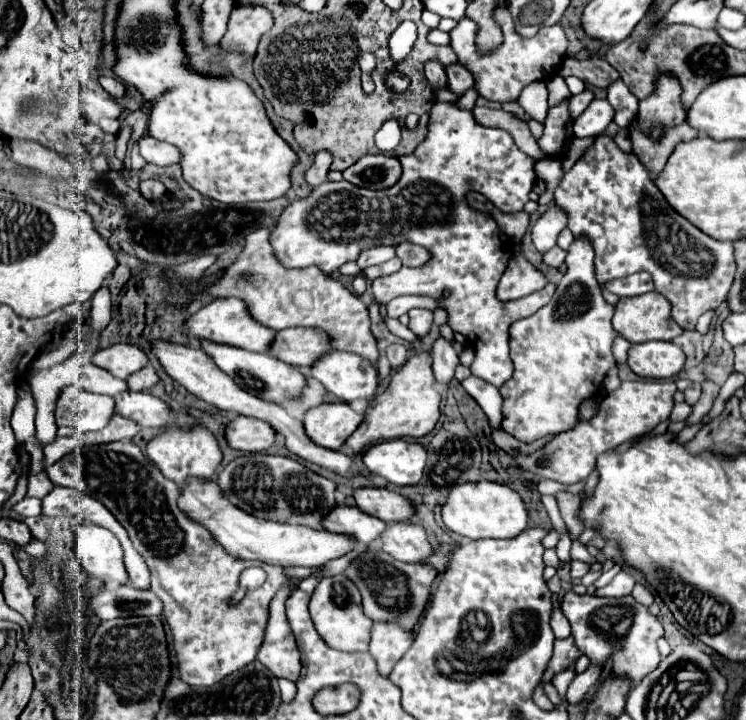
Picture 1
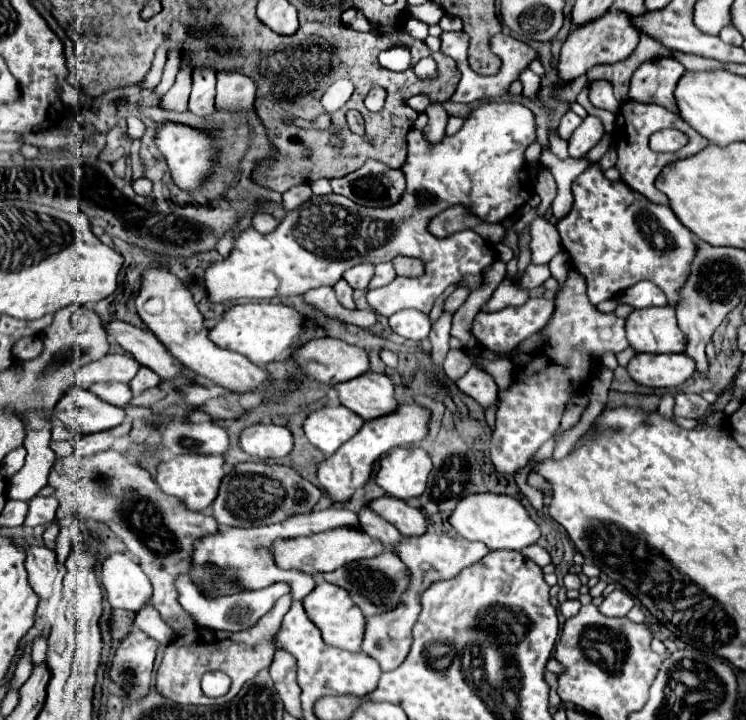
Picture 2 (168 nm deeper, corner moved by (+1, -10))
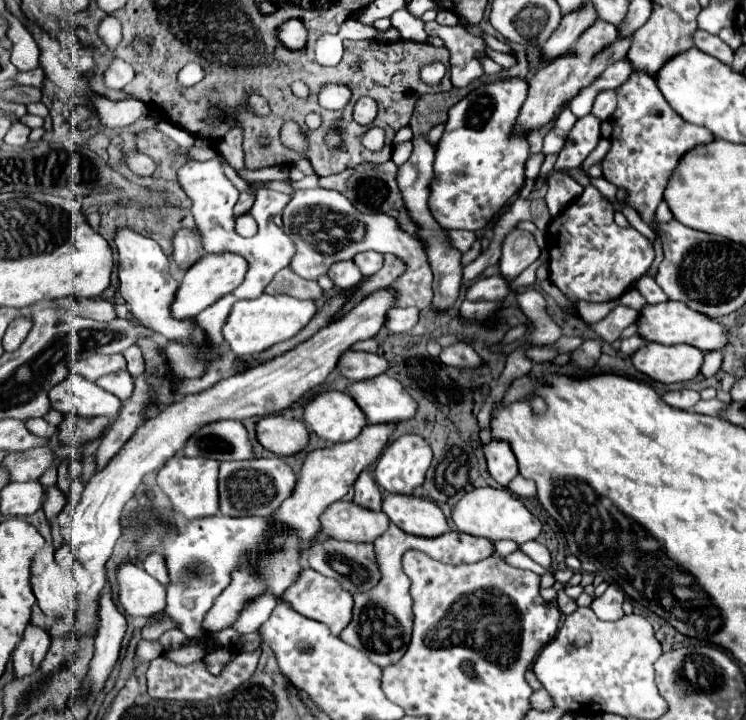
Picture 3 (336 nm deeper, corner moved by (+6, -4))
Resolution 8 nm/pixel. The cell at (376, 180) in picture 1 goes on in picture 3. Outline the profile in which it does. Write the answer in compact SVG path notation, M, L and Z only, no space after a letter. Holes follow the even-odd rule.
M391 160L385 164L361 164L351 174L341 172L341 174L331 174L325 178L319 178L319 186L327 188L327 190L341 192L363 214L389 214L389 216L393 216L399 222L399 226L405 228L405 232L409 232L407 226L413 226L413 222L407 218L407 210L403 210L403 200L399 198L399 188L395 182L395 170L397 170L397 166Z

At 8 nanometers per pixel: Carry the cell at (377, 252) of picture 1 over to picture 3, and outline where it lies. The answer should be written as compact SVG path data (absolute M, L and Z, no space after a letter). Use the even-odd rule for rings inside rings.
M353 260L335 262L335 264L329 268L327 276L333 280L335 288L339 288L339 290L343 290L343 288L347 288L347 286L355 286L355 284L363 278L363 274L359 272L359 268L355 266Z

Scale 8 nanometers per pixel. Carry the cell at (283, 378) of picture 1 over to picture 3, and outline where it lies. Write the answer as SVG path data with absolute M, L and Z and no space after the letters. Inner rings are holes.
M117 228L115 232L115 246L119 254L119 292L129 304L131 314L147 324L153 332L165 336L167 340L179 340L187 344L201 344L203 342L203 332L195 326L193 320L189 322L179 322L171 318L171 298L177 290L177 282L171 276L171 262L159 248L159 244L133 228Z

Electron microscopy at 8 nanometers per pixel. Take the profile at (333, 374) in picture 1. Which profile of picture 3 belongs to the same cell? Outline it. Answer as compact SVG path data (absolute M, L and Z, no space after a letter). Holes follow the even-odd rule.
M387 374L367 382L353 382L347 392L359 402L371 424L397 424L411 420L417 412L417 402L407 394L403 384Z

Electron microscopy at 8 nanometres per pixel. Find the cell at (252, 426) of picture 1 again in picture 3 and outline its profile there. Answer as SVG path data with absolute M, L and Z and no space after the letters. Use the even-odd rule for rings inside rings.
M267 416L257 422L257 440L277 456L299 454L309 444L305 422L285 416Z

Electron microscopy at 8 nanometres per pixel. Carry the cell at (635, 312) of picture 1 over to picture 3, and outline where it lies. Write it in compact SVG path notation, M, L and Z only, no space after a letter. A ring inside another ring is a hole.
M667 300L667 302L661 302L661 304L647 304L643 310L641 310L641 320L639 320L639 334L649 342L659 342L659 344L691 344L703 352L713 352L713 350L723 350L723 346L727 346L729 342L729 332L727 328L701 314L701 312L695 312L691 310L687 304L683 302L673 302L673 300Z

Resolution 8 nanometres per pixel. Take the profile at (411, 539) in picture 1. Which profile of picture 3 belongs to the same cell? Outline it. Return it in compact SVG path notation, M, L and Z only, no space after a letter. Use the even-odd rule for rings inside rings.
M363 470L359 474L359 478L353 484L355 488L355 502L359 502L359 506L367 506L371 510L381 510L381 492L379 486L371 474L371 470Z

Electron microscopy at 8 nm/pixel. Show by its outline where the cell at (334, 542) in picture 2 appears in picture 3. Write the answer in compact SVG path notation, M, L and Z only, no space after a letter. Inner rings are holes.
M337 500L321 518L323 530L317 540L339 538L349 542L375 542L391 524L385 512L367 510L355 502Z

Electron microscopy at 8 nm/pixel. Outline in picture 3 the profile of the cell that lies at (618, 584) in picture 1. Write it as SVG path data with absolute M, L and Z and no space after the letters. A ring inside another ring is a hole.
M609 584L605 594L593 600L591 608L603 620L619 620L623 616L623 602L625 602L625 592L617 584Z

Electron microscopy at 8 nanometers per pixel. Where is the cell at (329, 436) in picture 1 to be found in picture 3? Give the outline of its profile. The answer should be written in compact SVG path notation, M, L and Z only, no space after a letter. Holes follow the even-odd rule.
M339 390L321 392L307 402L303 420L311 432L327 442L353 440L367 426L367 418L357 402Z

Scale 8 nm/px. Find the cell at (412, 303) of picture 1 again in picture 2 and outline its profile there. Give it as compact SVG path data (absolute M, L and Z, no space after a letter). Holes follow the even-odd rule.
M458 288L458 290L454 290L446 300L444 300L444 312L450 312L450 314L454 314L462 304L464 304L464 300L468 298L468 290L466 288Z

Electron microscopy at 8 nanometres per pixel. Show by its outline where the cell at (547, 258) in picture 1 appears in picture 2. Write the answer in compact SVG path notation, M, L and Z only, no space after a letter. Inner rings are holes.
M530 264L524 272L524 276L518 276L520 284L528 290L544 284L544 280L548 280L552 274L550 274L550 268L546 264Z

